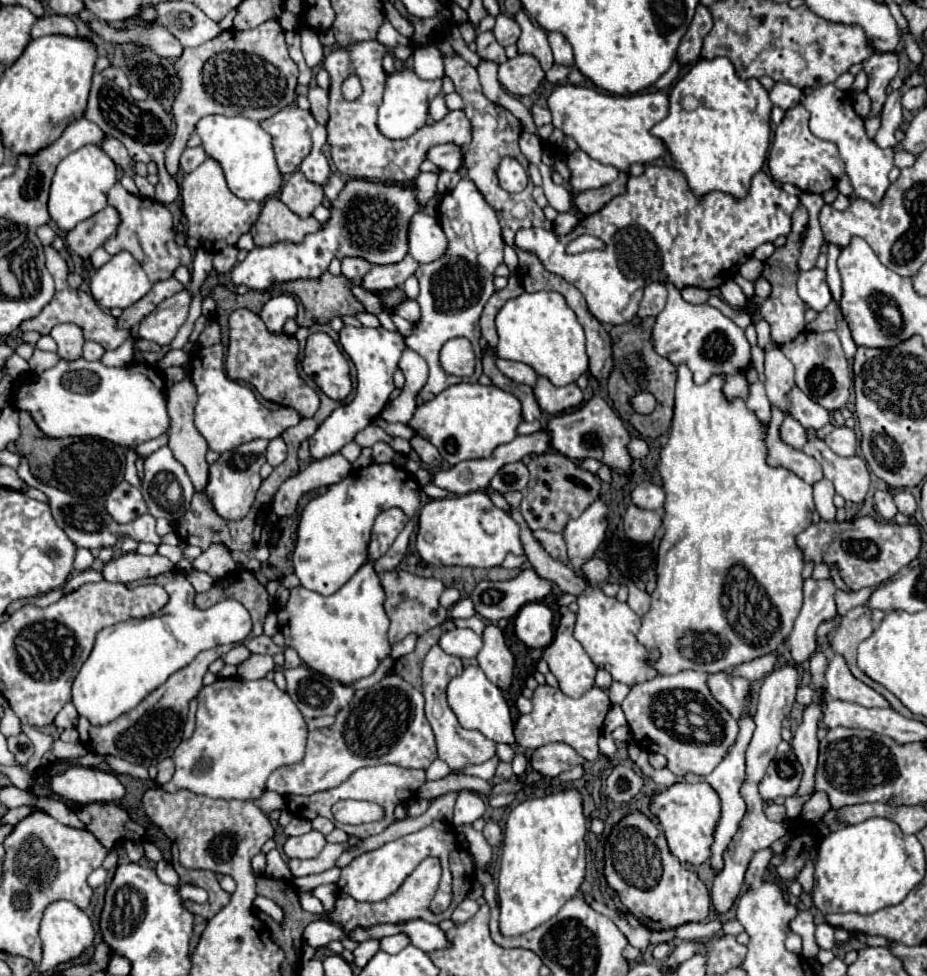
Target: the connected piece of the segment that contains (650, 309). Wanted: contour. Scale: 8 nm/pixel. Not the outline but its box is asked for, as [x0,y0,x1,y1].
[638,283,668,319]

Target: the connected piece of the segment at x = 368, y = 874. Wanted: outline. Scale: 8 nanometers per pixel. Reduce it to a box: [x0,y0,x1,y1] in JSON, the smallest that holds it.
[338,821,458,914]

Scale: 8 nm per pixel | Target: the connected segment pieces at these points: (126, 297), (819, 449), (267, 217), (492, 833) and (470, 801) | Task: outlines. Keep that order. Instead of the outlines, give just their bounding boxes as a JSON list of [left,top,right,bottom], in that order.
[[90,251,152,309],[802,431,870,503],[250,197,322,247],[484,819,502,845],[454,789,486,825]]

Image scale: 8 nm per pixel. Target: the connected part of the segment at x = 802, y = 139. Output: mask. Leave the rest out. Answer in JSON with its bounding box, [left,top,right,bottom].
[768,103,844,195]

